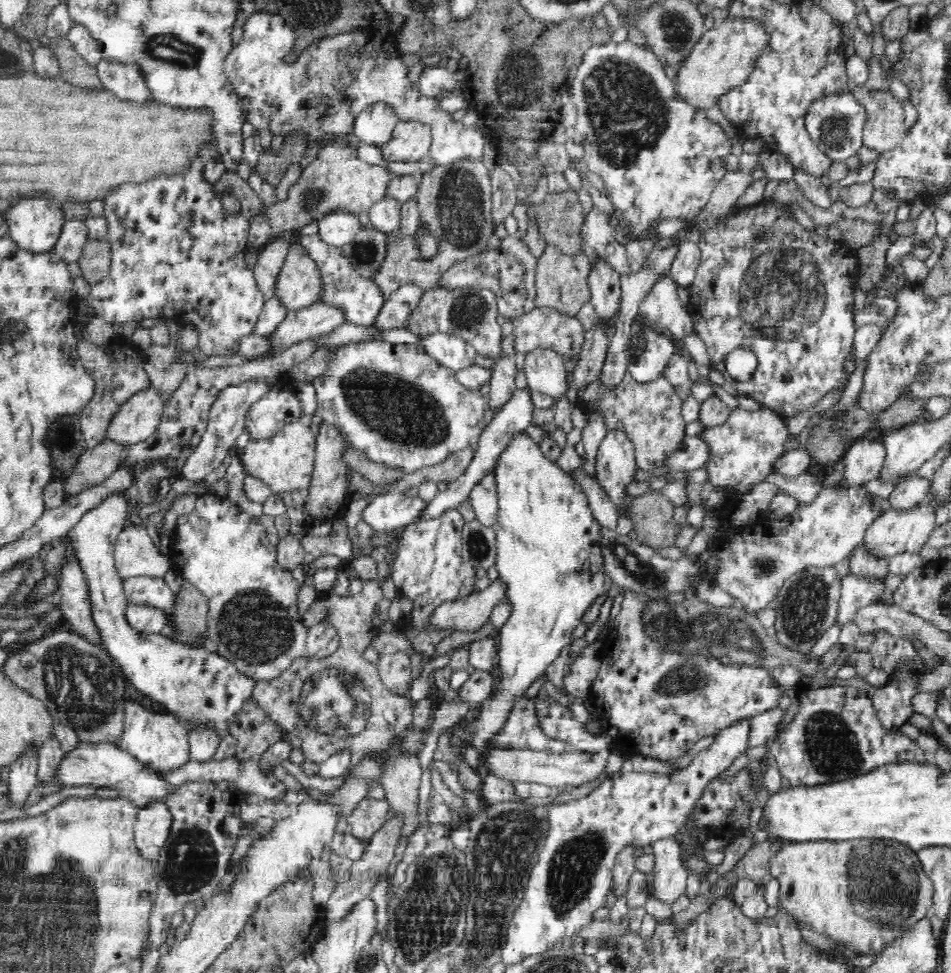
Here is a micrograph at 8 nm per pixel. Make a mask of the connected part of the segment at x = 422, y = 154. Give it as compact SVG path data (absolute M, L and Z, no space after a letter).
M399 121L389 142L381 146L384 160L410 161L415 165L429 156L431 133L428 123Z

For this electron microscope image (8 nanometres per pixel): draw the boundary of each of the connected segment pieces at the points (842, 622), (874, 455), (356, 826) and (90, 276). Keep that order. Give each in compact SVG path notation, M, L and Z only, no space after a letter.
M849 575L843 577L833 626L841 630L852 623L858 610L872 604L871 598L882 590L881 584L869 584Z
M882 437L855 441L844 454L844 479L848 479L851 487L855 487L873 478L880 478L886 454L888 451Z
M368 794L355 802L355 805L345 816L350 825L349 832L360 838L371 838L390 816L390 801L388 797L371 798Z
M105 239L92 240L84 246L78 260L81 276L90 286L96 285L108 276L111 266L111 249Z

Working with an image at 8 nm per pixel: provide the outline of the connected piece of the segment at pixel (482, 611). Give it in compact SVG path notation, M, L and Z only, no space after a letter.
M498 577L484 590L479 590L456 602L444 602L434 614L432 621L442 627L456 627L456 630L478 630L502 601L510 598L510 587L504 577Z

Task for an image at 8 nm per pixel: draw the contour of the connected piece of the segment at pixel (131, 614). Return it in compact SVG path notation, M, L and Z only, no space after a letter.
M128 602L123 612L125 624L137 630L140 635L152 636L160 633L166 626L166 616L161 610L156 610L150 606L135 605Z

